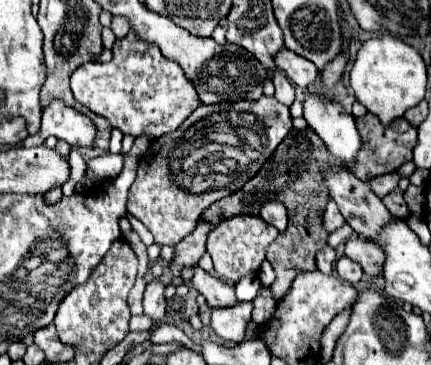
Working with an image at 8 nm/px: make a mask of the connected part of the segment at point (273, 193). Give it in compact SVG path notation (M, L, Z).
M308 127L304 131L292 129L290 135L286 135L284 143L278 145L278 151L264 163L264 167L258 171L256 177L252 177L240 191L220 199L218 203L212 203L200 217L200 221L208 221L214 227L234 215L246 215L254 213L258 215L262 205L268 201L278 201L286 205L288 209L289 223L284 233L271 243L267 249L266 259L272 263L276 271L276 281L270 285L270 293L274 299L282 299L286 291L290 291L294 277L300 271L312 271L316 269L316 251L324 249L328 233L322 227L322 213L328 203L328 191L322 183L322 163L334 163L340 167L338 159L334 159L328 151L322 139Z

